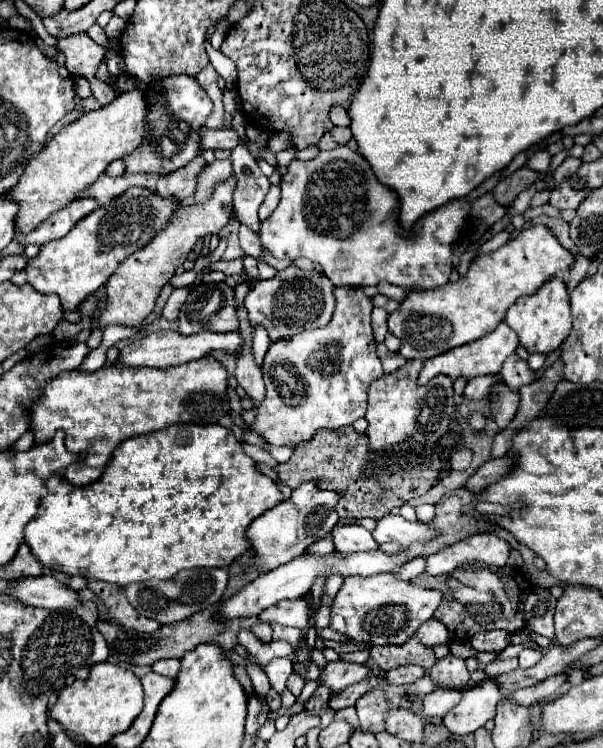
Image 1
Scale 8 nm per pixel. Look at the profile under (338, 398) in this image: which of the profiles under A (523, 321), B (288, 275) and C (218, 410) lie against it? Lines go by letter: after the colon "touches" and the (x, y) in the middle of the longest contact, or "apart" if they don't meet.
A: apart
B: touches (314, 328)
C: apart

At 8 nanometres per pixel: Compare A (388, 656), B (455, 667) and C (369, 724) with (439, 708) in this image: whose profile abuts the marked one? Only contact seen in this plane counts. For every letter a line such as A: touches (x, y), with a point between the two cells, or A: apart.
A: apart
B: touches (449, 688)
C: touches (423, 698)

